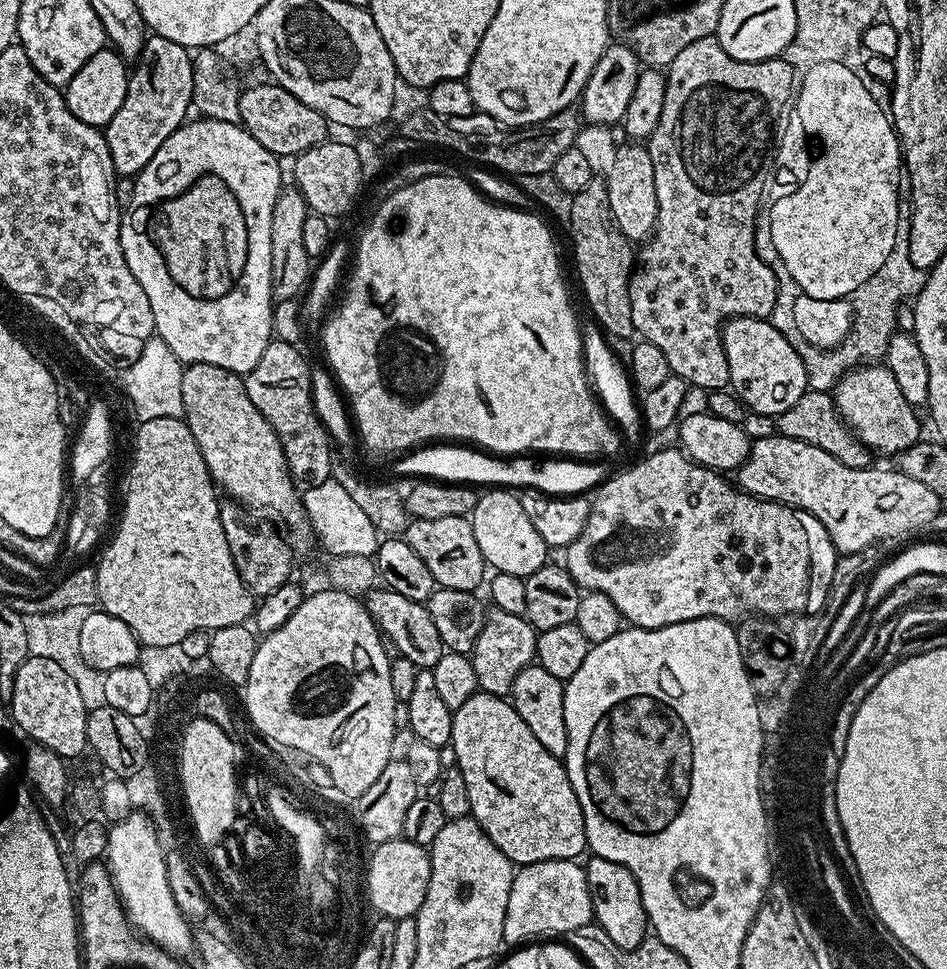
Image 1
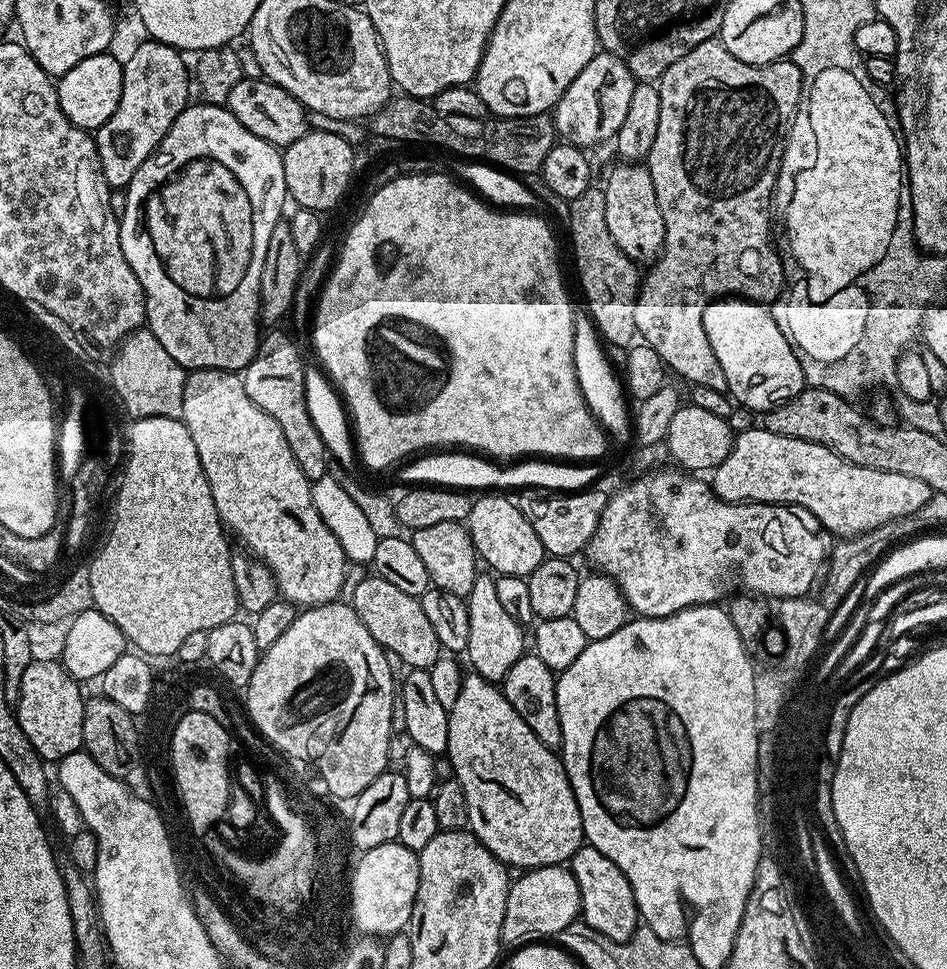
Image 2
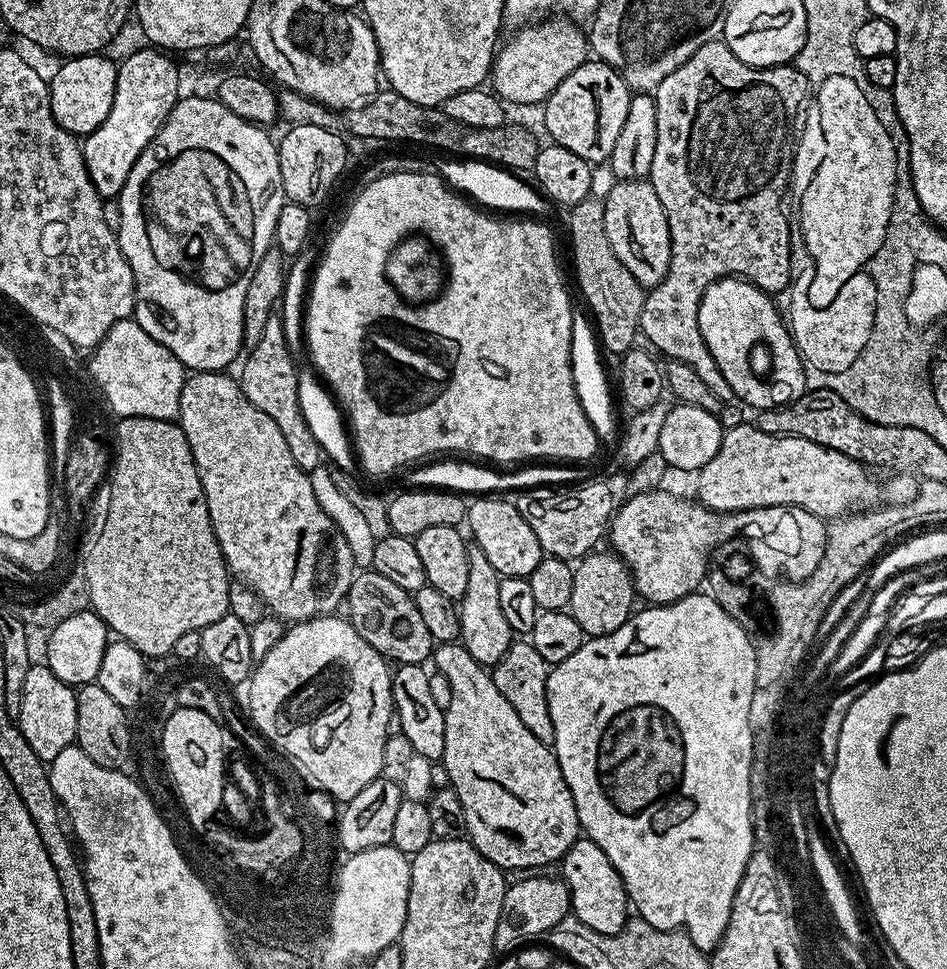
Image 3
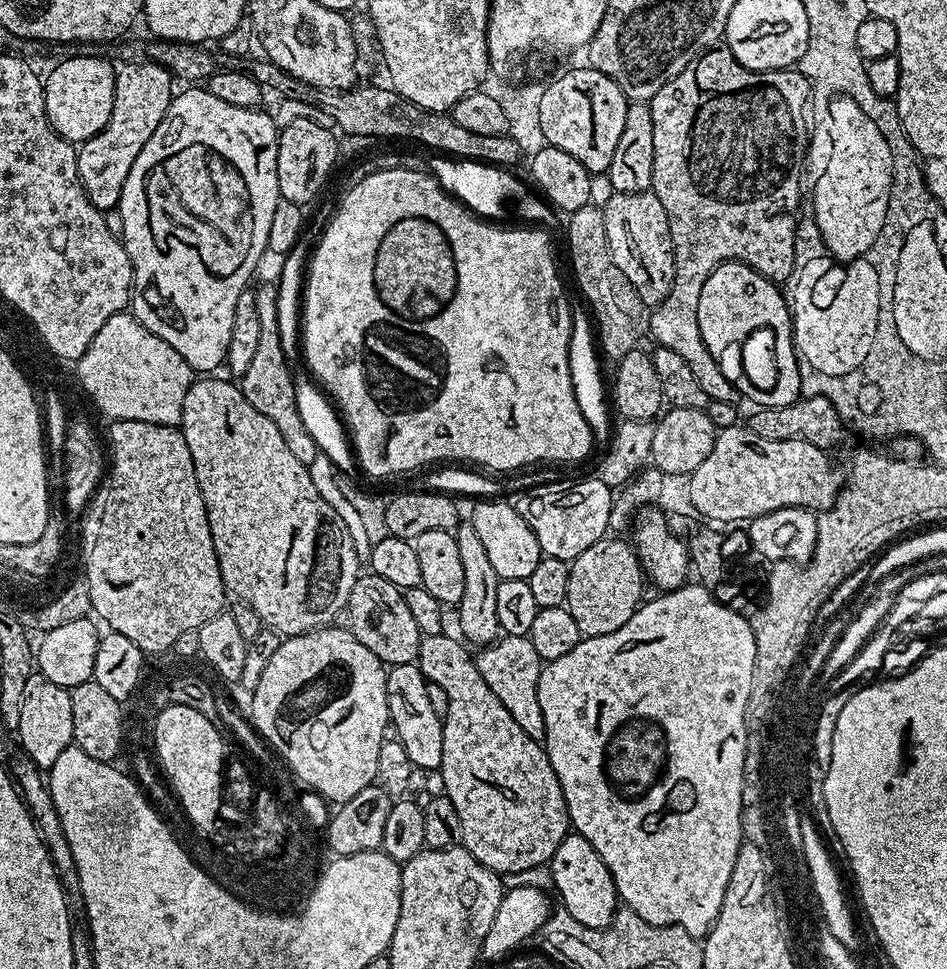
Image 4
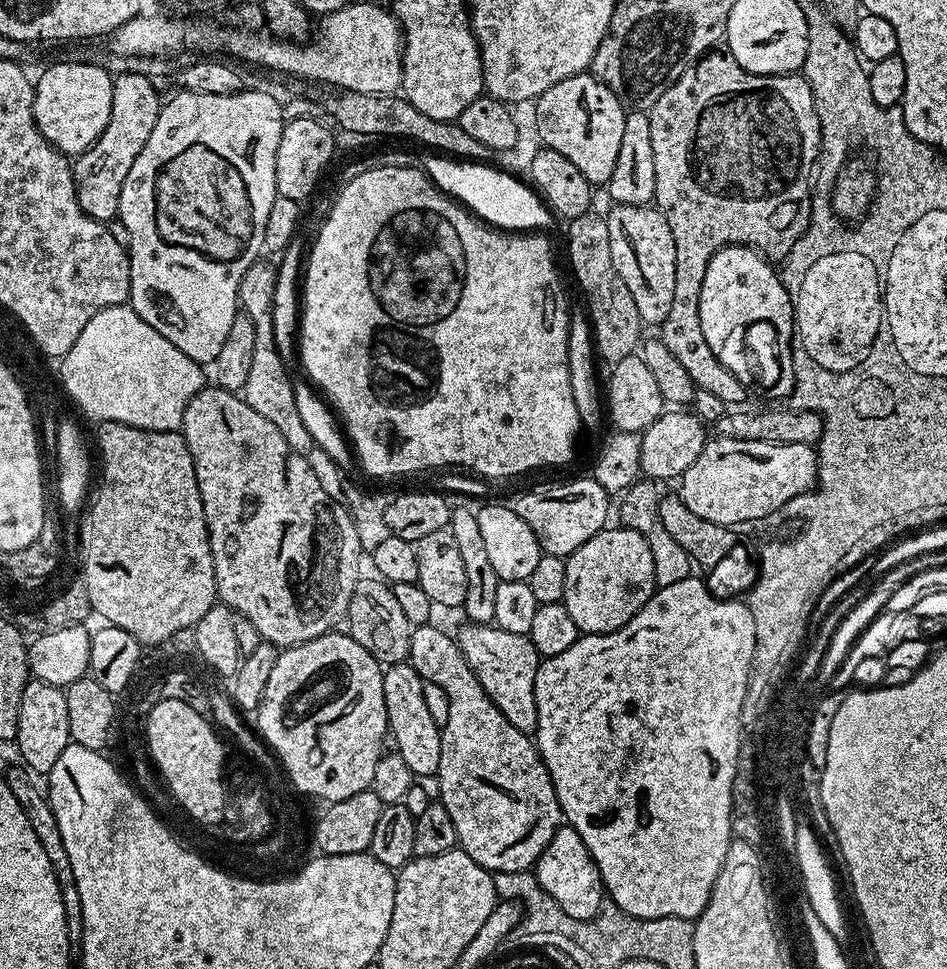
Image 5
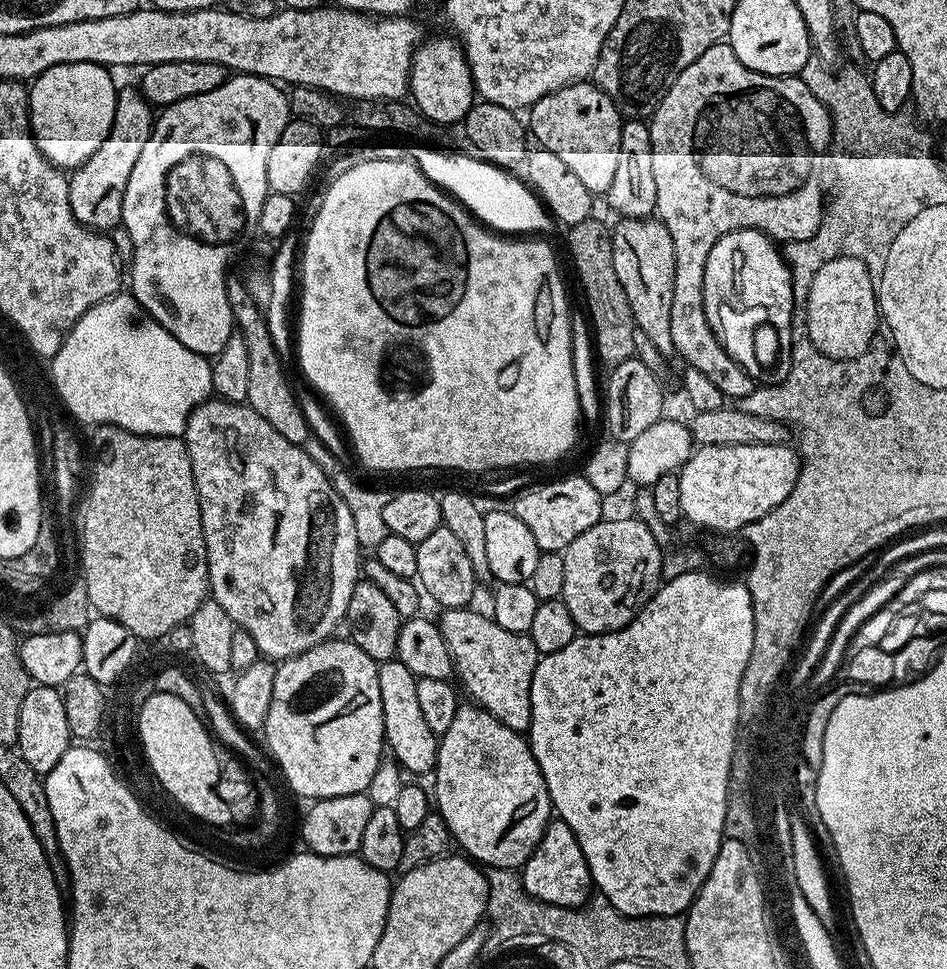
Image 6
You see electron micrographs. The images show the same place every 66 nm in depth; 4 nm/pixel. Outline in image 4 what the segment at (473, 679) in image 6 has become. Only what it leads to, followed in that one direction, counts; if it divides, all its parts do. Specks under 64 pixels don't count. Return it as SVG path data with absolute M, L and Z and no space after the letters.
M504 636L497 639L481 647L474 659L482 678L486 678L486 686L490 686L498 702L502 702L506 710L510 710L510 718L514 718L514 722L518 722L518 726L522 726L522 730L526 730L530 738L543 741L544 719L542 706L538 706L538 678L542 661L538 650L534 650L527 636Z

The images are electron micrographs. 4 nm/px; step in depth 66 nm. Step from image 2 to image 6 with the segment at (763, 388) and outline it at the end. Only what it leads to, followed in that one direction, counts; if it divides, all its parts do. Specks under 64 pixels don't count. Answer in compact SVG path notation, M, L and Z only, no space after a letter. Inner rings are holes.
M743 228L742 230L734 230L730 234L726 234L722 238L718 238L718 242L714 242L714 250L710 250L710 258L706 258L706 274L704 275L704 309L706 310L706 318L708 324L712 328L712 333L716 336L717 340L723 344L730 355L738 362L738 366L748 369L749 374L753 378L759 377L761 381L767 382L772 385L781 384L784 380L785 374L792 366L792 277L794 275L787 259L776 248L772 237L759 232L757 228ZM767 332L772 332L772 348L768 348L760 357L756 357L756 335L764 336Z

